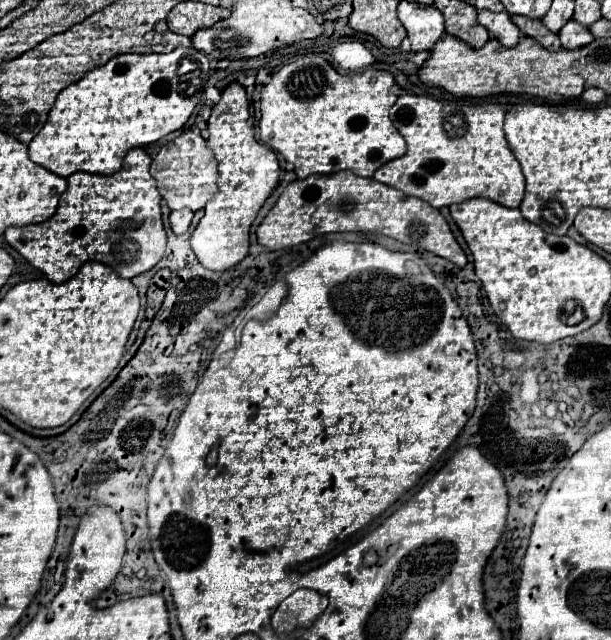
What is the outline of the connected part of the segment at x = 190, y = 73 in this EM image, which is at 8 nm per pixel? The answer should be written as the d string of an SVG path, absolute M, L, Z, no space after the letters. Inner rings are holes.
M178 47L164 55L116 55L106 65L88 71L78 83L60 91L48 115L48 123L28 145L30 159L60 177L70 177L76 171L112 175L120 171L130 149L150 145L164 135L178 131L190 119L196 105L202 101L208 77L208 57L194 47Z

